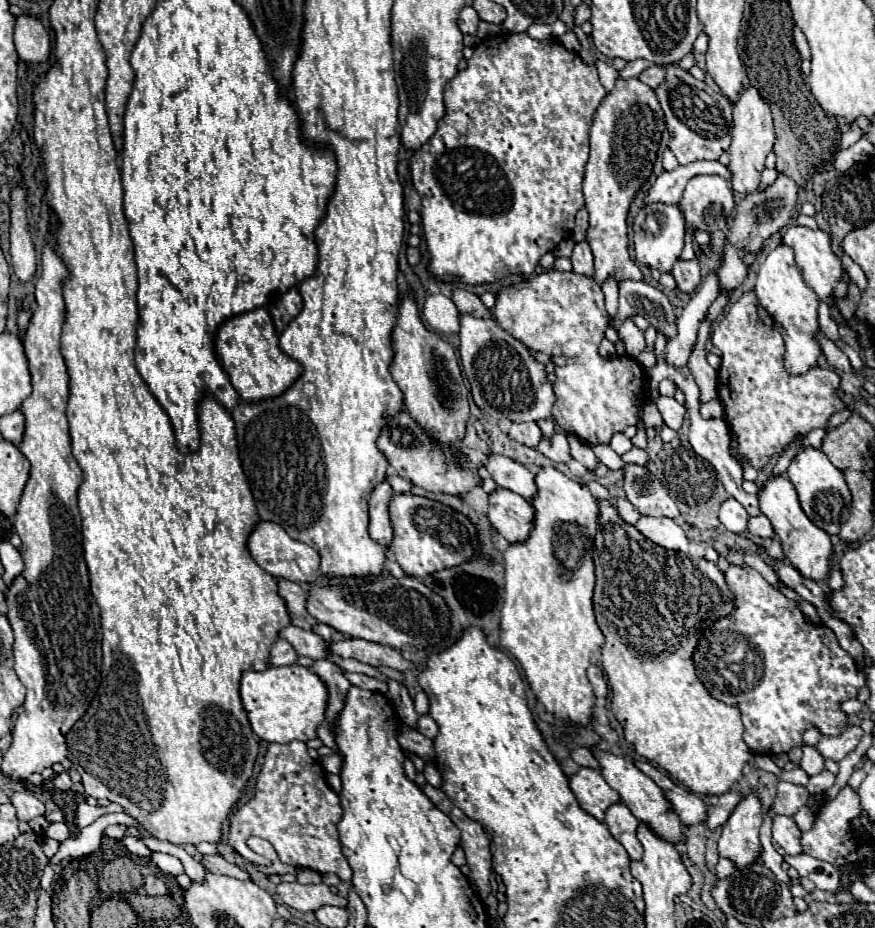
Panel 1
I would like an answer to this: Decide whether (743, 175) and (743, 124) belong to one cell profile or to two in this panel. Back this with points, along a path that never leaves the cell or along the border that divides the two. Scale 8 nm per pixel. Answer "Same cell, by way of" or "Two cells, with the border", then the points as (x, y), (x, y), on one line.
Same cell, by way of (744, 174)

